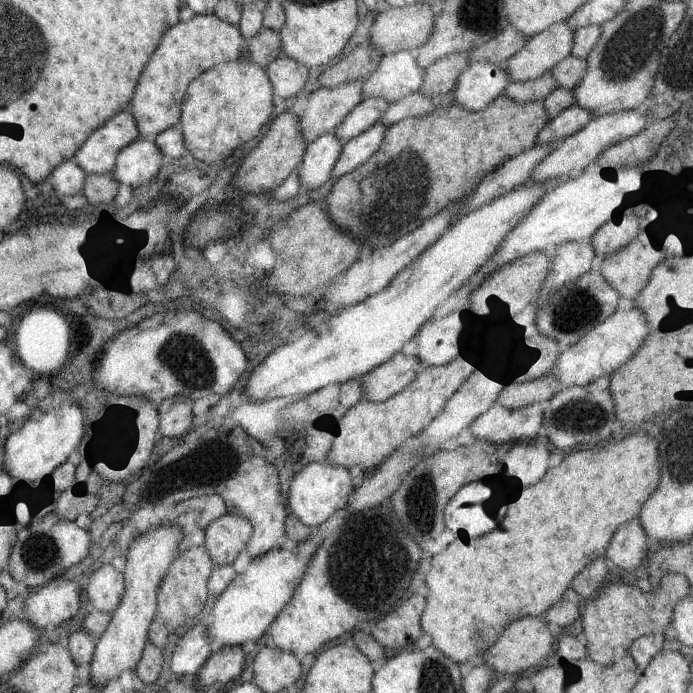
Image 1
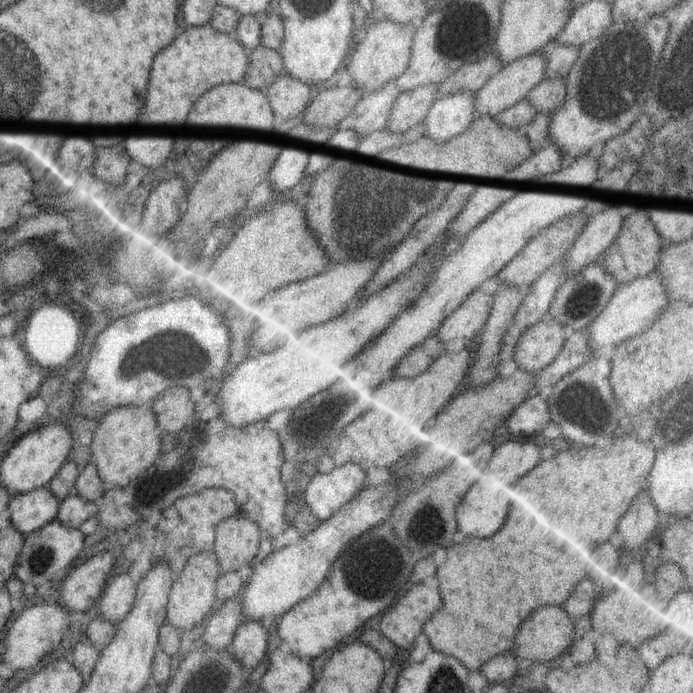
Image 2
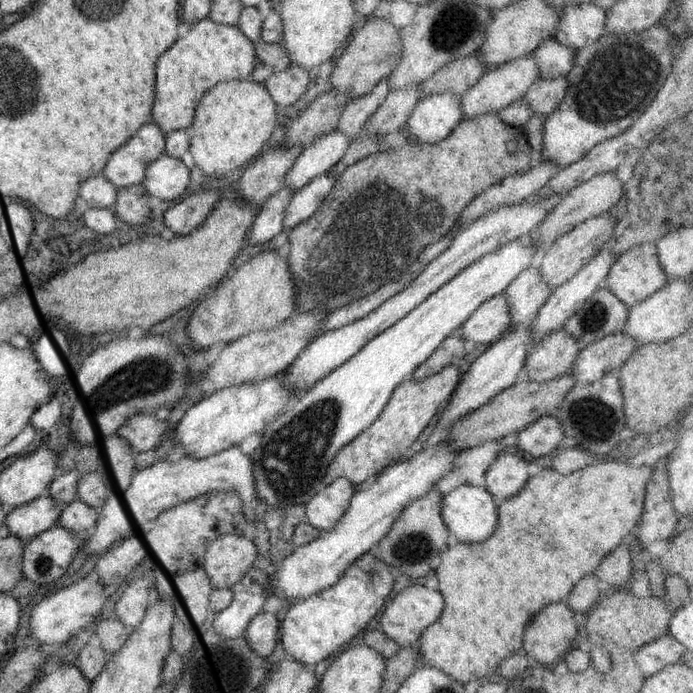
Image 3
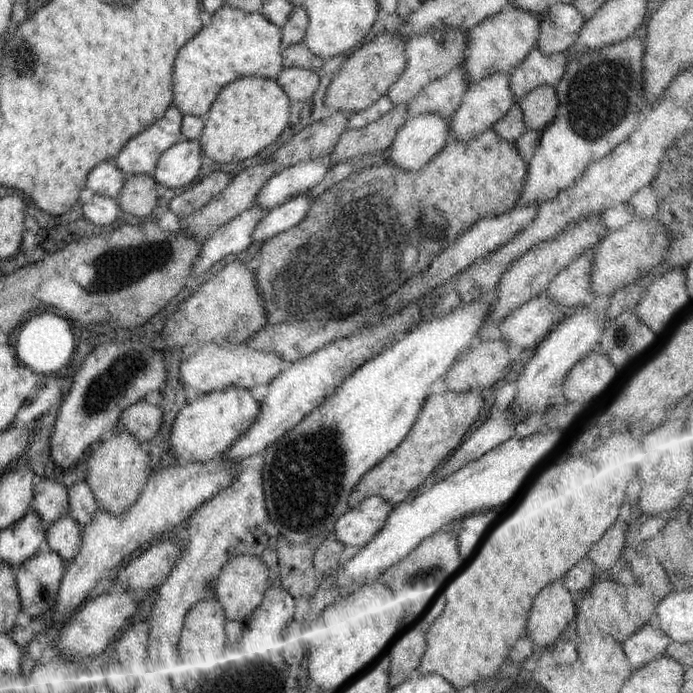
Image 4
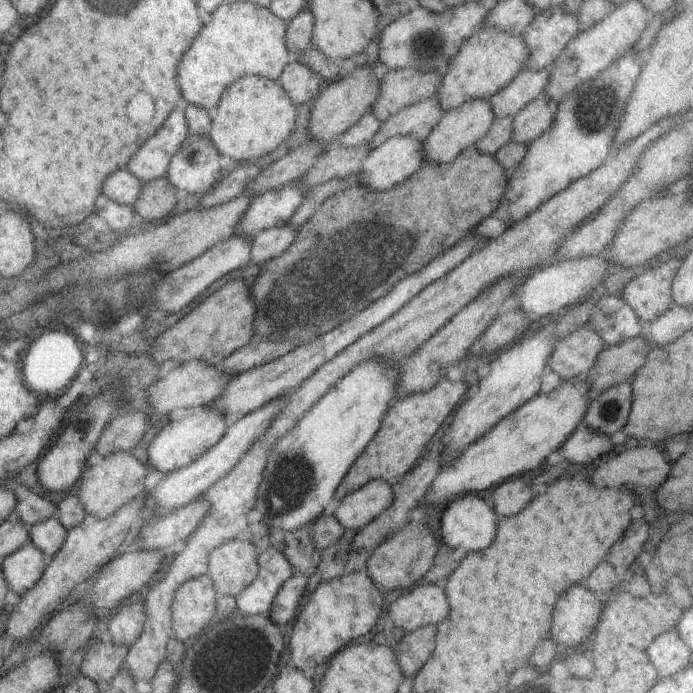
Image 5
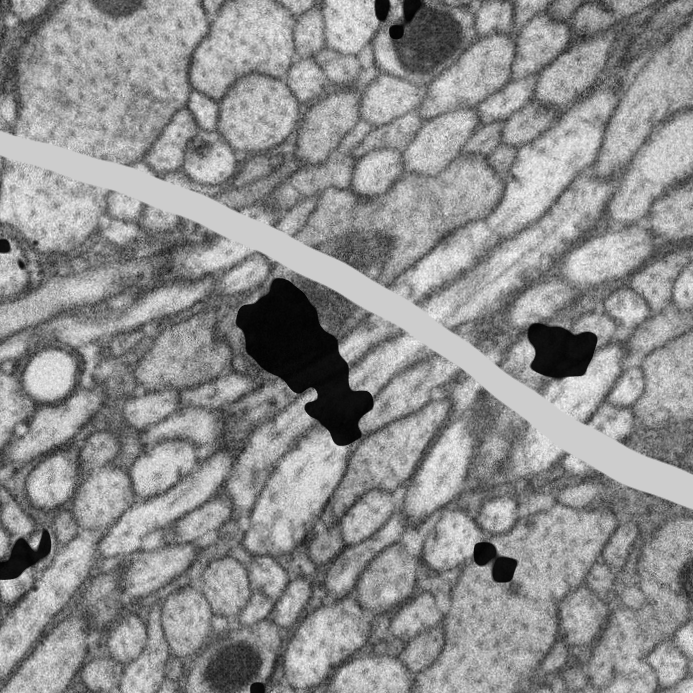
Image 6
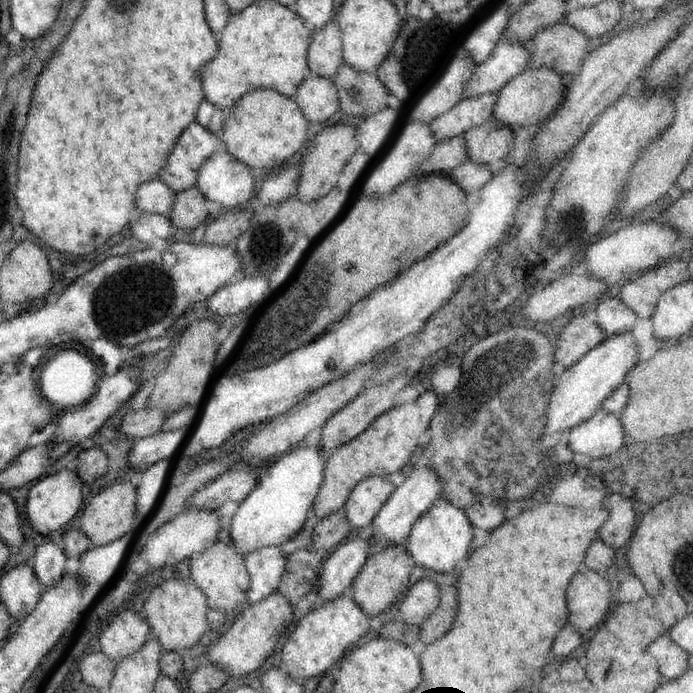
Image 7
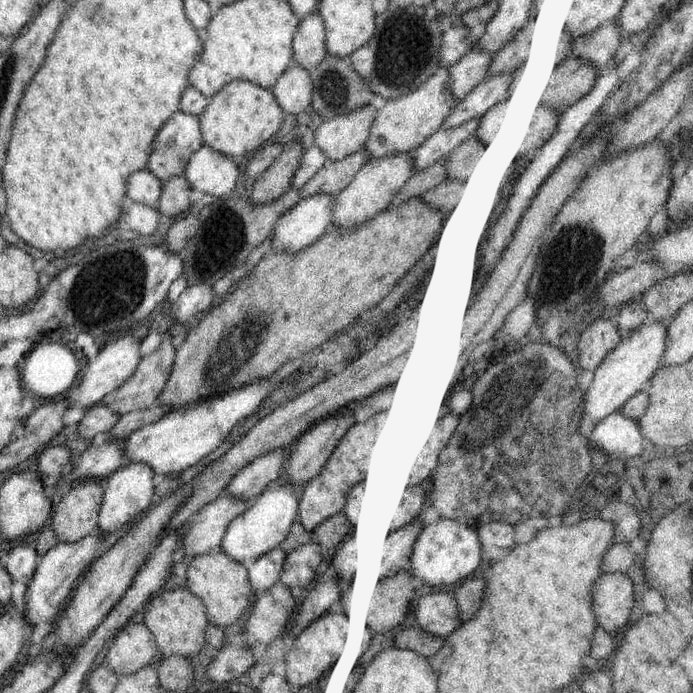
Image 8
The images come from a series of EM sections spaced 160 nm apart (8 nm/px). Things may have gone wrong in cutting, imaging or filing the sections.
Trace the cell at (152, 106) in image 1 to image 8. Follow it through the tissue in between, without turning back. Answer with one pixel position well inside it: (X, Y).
(249, 41)

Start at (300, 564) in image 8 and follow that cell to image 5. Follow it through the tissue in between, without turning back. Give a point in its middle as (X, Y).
(283, 608)

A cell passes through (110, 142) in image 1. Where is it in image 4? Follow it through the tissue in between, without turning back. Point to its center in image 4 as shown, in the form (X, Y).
(141, 156)

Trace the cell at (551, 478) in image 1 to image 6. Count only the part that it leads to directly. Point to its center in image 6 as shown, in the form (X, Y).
(503, 618)

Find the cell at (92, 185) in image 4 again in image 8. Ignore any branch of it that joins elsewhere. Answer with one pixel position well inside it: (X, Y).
(142, 188)

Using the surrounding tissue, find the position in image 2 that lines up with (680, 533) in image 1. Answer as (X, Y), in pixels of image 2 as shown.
(675, 522)

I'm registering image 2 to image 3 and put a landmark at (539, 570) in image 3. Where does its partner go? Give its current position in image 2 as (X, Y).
(547, 566)

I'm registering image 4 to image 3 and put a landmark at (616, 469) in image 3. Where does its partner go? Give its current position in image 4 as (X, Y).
(596, 454)

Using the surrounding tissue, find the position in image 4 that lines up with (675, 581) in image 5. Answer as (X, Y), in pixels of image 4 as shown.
(657, 571)

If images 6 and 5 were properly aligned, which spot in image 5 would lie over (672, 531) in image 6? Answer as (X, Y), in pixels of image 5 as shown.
(678, 519)

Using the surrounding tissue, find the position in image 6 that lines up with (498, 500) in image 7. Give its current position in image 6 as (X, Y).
(499, 514)

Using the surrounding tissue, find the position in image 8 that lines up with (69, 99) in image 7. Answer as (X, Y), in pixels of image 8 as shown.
(49, 90)

